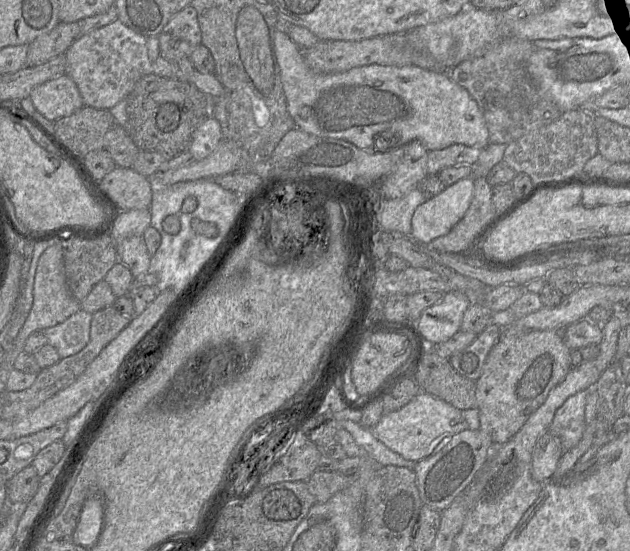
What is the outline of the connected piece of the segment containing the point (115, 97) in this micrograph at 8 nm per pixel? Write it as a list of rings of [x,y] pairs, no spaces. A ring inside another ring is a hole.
[[[119,19],[80,35],[64,54],[67,61],[66,75],[76,83],[84,105],[97,109],[110,110],[129,95],[143,76],[153,72],[147,38]]]

